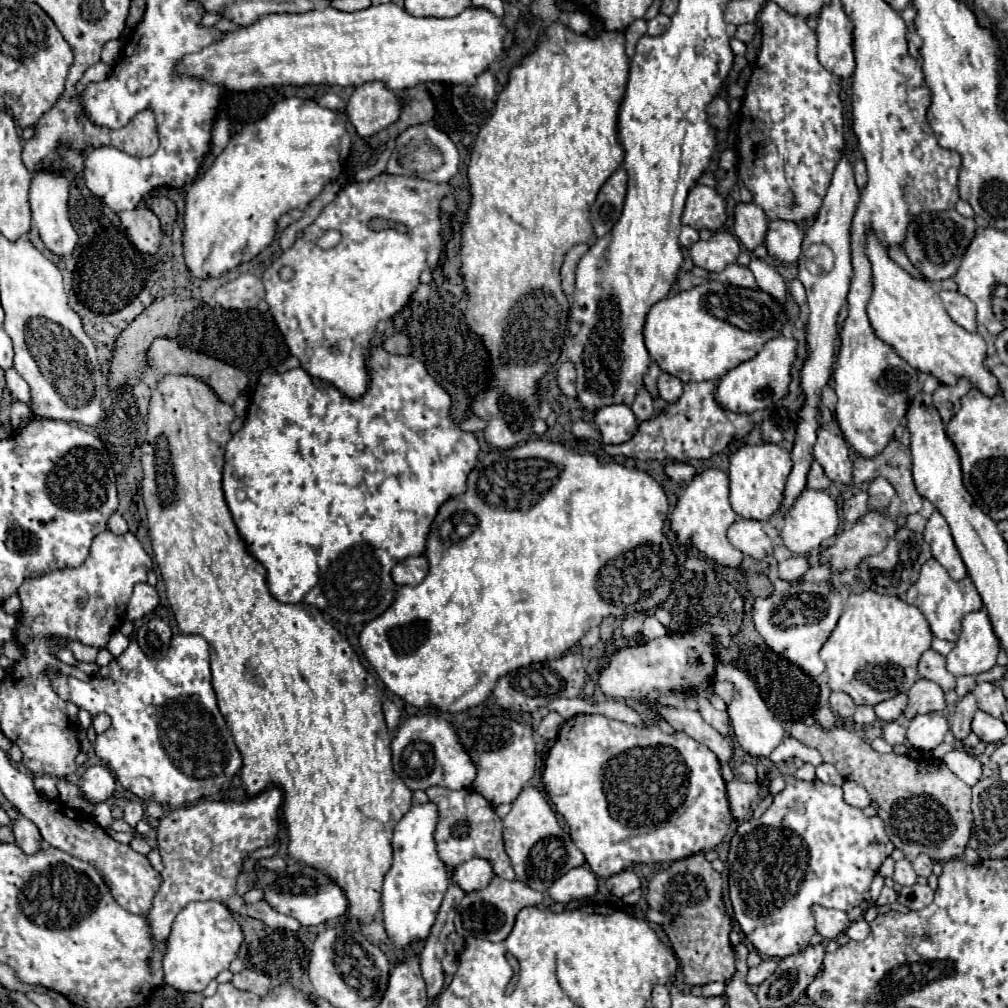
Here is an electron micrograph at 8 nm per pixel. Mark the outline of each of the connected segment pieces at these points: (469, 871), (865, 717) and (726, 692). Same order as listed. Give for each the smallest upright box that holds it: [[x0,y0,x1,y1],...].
[[452,858,494,892],[852,706,878,726],[716,682,734,704]]

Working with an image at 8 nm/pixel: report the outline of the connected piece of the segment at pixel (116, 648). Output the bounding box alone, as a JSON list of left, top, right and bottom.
[106,630,128,656]

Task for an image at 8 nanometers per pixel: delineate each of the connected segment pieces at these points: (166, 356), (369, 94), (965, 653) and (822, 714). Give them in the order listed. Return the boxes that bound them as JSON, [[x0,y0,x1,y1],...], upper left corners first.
[[146,338,248,402],[344,82,400,138],[946,608,1000,678],[814,708,838,728]]

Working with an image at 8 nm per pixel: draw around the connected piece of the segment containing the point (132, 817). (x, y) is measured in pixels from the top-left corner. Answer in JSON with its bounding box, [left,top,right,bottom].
[124,798,144,826]

